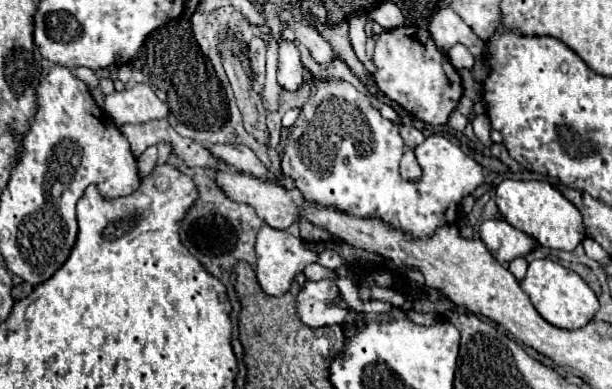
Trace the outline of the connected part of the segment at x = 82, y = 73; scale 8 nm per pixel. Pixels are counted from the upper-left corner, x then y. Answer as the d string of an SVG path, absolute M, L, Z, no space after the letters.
M79 66L79 68L75 68L73 72L75 72L75 76L77 76L79 80L83 80L83 82L89 86L89 90L95 90L95 88L99 86L99 80L97 80L97 76L93 74L93 70L89 70L89 68L85 68L85 66Z

